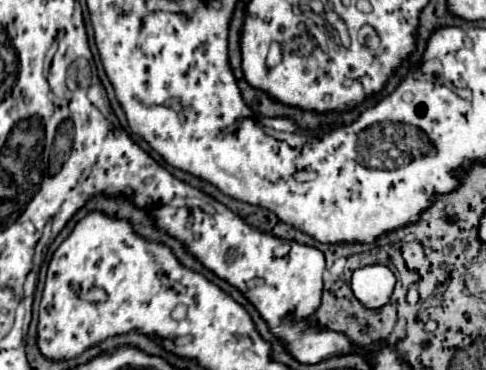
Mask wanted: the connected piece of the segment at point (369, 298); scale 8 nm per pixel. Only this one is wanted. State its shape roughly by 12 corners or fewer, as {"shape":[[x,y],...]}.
{"shape":[[384,265],[355,270],[353,293],[367,308],[388,302],[396,278]]}

